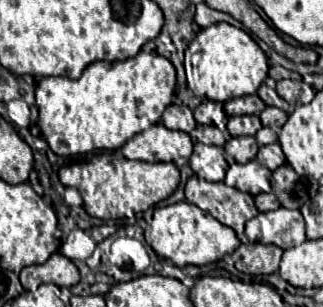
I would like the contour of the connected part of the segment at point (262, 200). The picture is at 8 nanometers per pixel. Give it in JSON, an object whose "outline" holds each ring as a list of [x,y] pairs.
{"outline":[[[258,194],[254,200],[256,200],[258,212],[270,212],[270,210],[280,208],[280,202],[278,202],[278,198],[274,194]]]}

